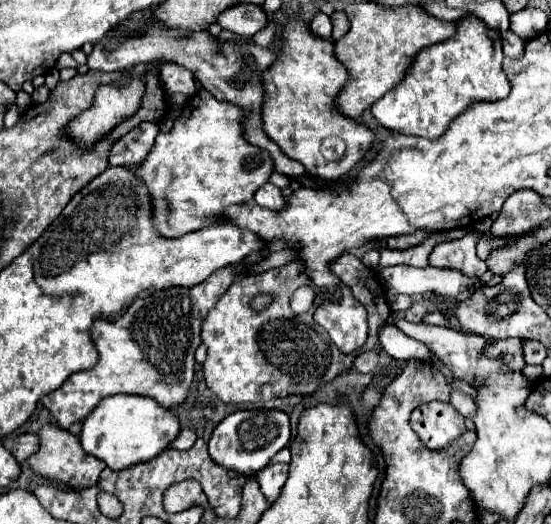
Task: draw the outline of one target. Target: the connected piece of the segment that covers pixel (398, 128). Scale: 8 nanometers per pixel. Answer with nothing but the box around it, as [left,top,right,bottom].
[372,17,510,139]

